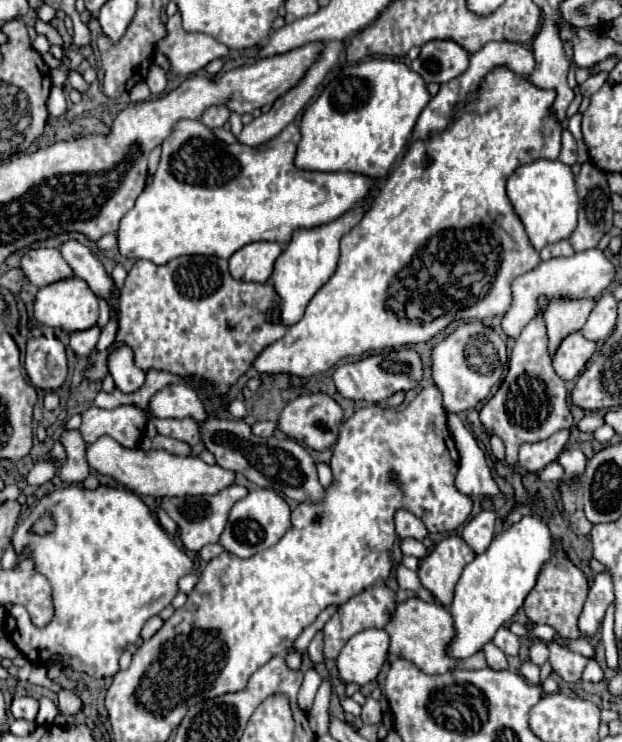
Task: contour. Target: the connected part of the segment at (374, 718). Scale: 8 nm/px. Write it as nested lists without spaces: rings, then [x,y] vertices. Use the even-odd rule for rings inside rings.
[[[366,697],[366,703],[362,705],[362,721],[368,725],[368,723],[372,723],[372,725],[378,725],[380,723],[380,719],[382,719],[382,713],[380,713],[380,705],[378,705],[378,701],[374,701],[372,697]]]

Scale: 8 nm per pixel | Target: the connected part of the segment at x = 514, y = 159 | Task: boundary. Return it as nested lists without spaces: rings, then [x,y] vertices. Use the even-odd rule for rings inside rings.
[[[496,69],[494,73],[490,73],[486,77],[486,81],[480,87],[478,95],[474,99],[470,99],[464,109],[456,111],[454,121],[452,121],[452,125],[446,131],[432,135],[428,141],[416,141],[414,145],[410,145],[408,151],[404,153],[404,157],[398,161],[398,165],[390,171],[390,175],[384,181],[384,185],[372,197],[370,209],[362,215],[360,223],[348,235],[344,235],[344,239],[340,241],[340,261],[338,261],[338,267],[336,267],[334,275],[312,297],[312,301],[306,307],[304,317],[298,323],[290,325],[288,331],[286,331],[286,335],[282,339],[278,339],[276,343],[270,343],[268,347],[264,347],[264,351],[260,351],[260,355],[256,355],[254,369],[258,373],[266,373],[266,375],[286,373],[286,375],[296,375],[296,377],[310,377],[310,375],[324,373],[324,371],[332,369],[344,357],[360,357],[362,353],[372,351],[372,349],[374,351],[376,349],[398,349],[402,345],[414,345],[414,343],[430,341],[432,337],[440,335],[452,321],[474,321],[474,319],[476,321],[490,321],[494,317],[502,317],[508,311],[510,301],[512,301],[512,291],[510,291],[512,279],[518,277],[518,275],[524,275],[524,273],[532,271],[540,263],[538,251],[530,245],[528,235],[524,231],[524,225],[514,215],[514,209],[512,209],[512,205],[508,201],[506,181],[508,181],[508,177],[520,165],[534,163],[538,159],[558,159],[558,155],[560,155],[562,127],[560,127],[560,121],[550,111],[550,107],[554,103],[554,97],[556,97],[554,91],[538,89],[530,81],[518,79],[508,69]],[[498,221],[510,221],[510,225],[516,225],[516,239],[512,239],[500,227]],[[480,225],[482,225],[482,231],[462,231],[462,229],[472,229],[472,227],[480,227]]]

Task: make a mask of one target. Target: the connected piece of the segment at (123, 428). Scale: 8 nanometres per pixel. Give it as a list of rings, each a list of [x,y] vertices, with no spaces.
[[[120,405],[112,411],[90,407],[82,413],[80,433],[86,445],[92,445],[98,437],[110,435],[126,449],[136,449],[142,441],[144,433],[142,423],[146,421],[146,413],[136,405]]]

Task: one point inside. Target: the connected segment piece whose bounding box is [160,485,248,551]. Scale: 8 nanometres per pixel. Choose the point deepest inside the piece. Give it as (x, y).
(201, 519)

